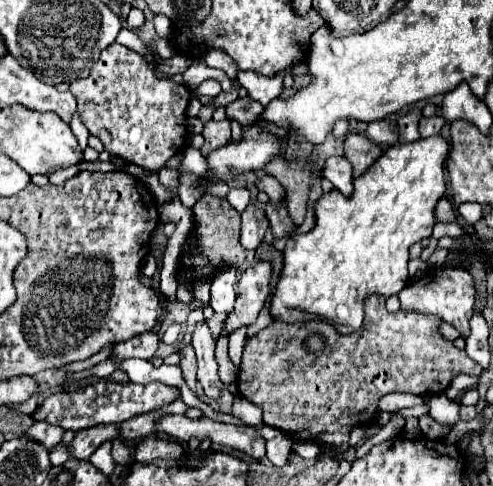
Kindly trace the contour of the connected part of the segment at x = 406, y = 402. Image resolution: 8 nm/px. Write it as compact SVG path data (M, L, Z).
M386 394L380 398L378 410L386 410L386 412L396 412L402 408L412 408L416 404L422 404L424 396L414 396L414 394Z

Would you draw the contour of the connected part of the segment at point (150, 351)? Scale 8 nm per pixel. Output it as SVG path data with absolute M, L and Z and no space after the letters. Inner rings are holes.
M144 332L142 336L134 336L126 342L116 344L110 352L110 360L114 362L124 362L130 358L148 360L154 356L156 348L158 348L158 336L154 332Z

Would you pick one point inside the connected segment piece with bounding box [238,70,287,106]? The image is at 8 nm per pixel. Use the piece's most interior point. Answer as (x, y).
(261, 88)

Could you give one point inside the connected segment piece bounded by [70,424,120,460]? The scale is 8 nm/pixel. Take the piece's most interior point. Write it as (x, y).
(85, 442)

